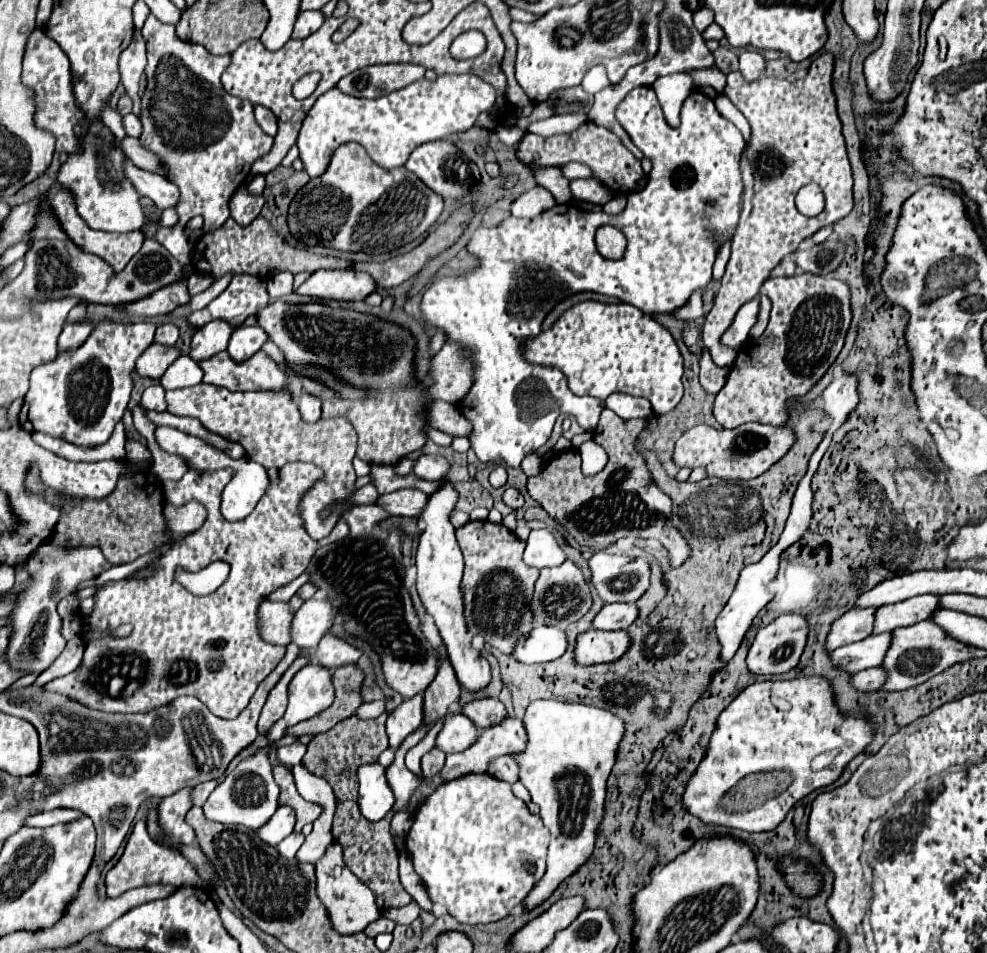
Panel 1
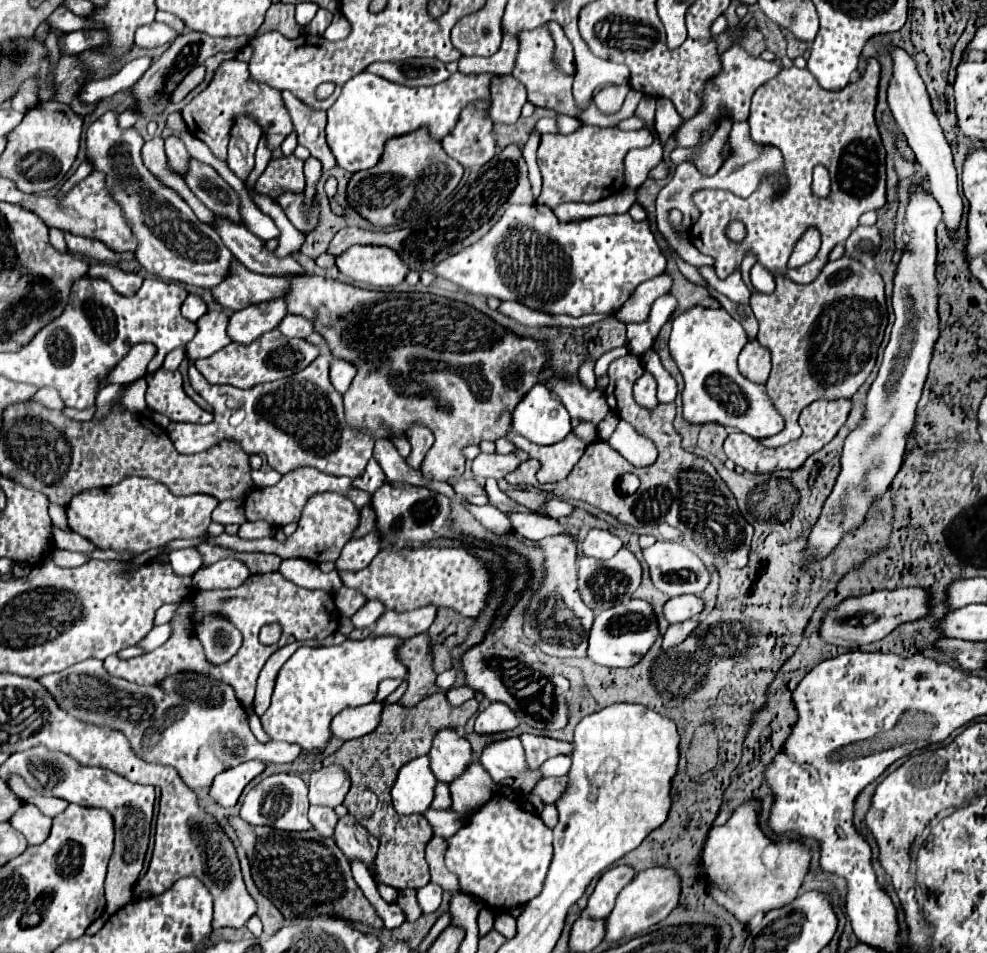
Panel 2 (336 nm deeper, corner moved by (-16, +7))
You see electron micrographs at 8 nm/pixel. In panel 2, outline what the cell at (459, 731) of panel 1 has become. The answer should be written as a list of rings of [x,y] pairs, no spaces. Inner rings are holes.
[[[508,738],[502,742],[494,742],[484,748],[482,766],[494,778],[494,782],[502,782],[504,778],[512,778],[518,784],[520,794],[530,794],[536,780],[542,780],[540,768],[530,770],[524,762],[524,748],[518,738]]]

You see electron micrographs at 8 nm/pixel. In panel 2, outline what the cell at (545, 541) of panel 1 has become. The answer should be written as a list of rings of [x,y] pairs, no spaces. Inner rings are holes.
[[[590,530],[586,540],[582,540],[582,550],[586,556],[594,558],[612,558],[624,546],[622,538],[608,530]]]

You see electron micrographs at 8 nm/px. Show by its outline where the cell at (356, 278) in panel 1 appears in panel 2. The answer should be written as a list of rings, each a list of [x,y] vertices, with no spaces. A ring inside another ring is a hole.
[[[352,246],[336,258],[336,266],[352,280],[372,286],[396,286],[408,274],[408,266],[388,246]]]

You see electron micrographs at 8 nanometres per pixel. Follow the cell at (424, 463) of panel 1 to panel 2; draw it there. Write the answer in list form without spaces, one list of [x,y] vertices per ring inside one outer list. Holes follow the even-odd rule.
[[[480,454],[474,462],[472,462],[472,470],[474,470],[474,476],[482,476],[482,478],[504,478],[508,472],[516,470],[520,466],[520,458],[510,454],[510,456],[504,456],[504,454]]]

